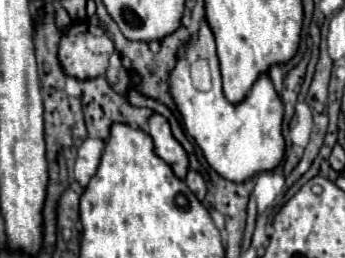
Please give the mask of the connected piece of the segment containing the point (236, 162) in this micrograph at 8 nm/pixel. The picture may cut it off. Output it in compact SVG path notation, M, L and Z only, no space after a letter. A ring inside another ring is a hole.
M201 19L199 33L195 41L189 41L185 45L183 55L177 55L177 63L169 73L169 91L175 101L177 111L181 113L183 125L187 133L195 139L195 143L201 147L207 163L223 177L233 179L235 183L243 183L245 179L251 179L259 171L271 171L275 169L285 153L285 139L283 139L283 99L273 87L273 81L267 73L259 75L259 79L253 83L251 91L241 103L227 101L223 87L221 87L221 73L219 73L219 61L215 55L215 41L213 33L209 29L207 19ZM195 57L207 57L213 77L213 87L209 91L197 91L193 87L193 81L189 77L189 65Z

